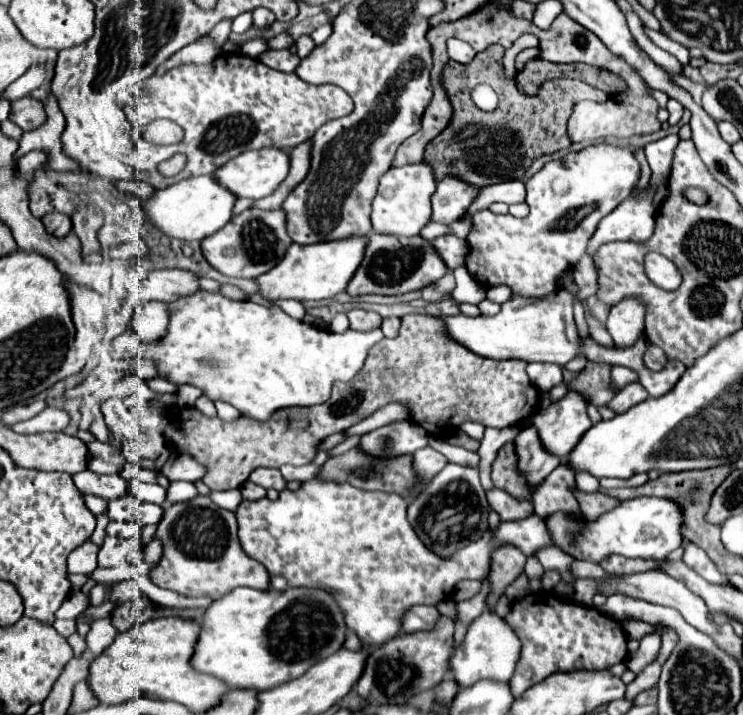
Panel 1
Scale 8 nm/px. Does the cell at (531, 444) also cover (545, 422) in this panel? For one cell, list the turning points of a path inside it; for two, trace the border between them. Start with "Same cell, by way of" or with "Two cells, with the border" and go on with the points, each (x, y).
Two cells, with the border (531, 426), (538, 429), (539, 437), (544, 443), (545, 449), (553, 453), (553, 455), (557, 455), (562, 462)

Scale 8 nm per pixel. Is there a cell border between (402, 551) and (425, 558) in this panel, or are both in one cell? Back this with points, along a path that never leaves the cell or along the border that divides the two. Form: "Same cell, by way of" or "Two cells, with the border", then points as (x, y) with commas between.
Same cell, by way of (411, 559)

